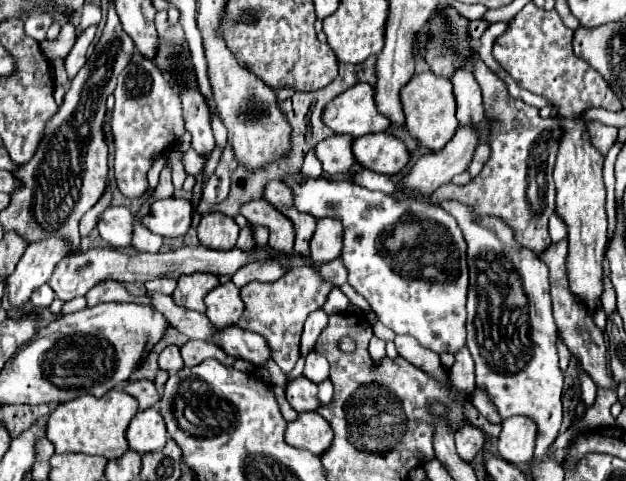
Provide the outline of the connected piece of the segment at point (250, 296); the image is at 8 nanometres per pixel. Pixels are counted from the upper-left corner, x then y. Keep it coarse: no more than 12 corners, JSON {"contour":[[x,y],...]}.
{"contour":[[310,267],[240,289],[238,325],[262,335],[288,375],[304,321],[330,283]]}

